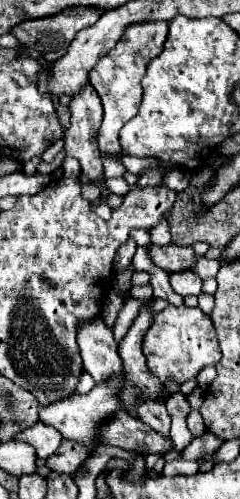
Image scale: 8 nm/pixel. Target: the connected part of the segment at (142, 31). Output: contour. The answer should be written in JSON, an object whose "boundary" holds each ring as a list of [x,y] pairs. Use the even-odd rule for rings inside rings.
{"boundary":[[[156,20],[156,22],[136,22],[130,24],[124,30],[124,36],[116,42],[116,46],[100,58],[100,62],[90,72],[90,84],[98,92],[102,104],[104,104],[104,120],[98,130],[98,146],[102,152],[118,152],[120,150],[120,130],[122,126],[138,114],[138,106],[142,100],[142,78],[146,74],[148,62],[160,54],[162,44],[166,40],[168,22]]]}

